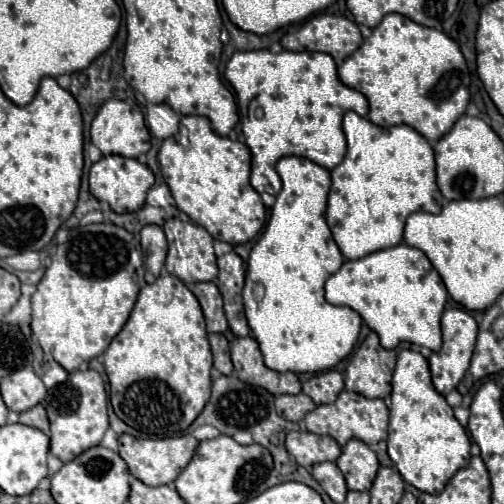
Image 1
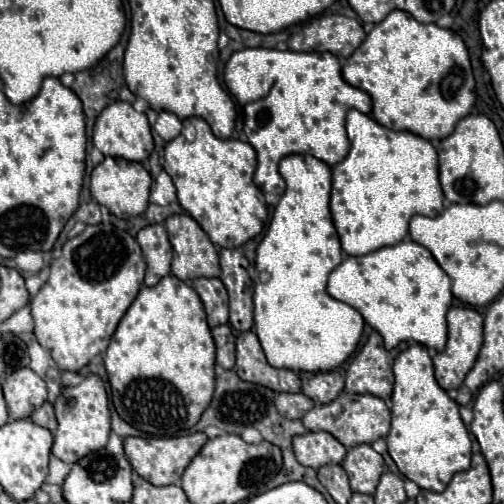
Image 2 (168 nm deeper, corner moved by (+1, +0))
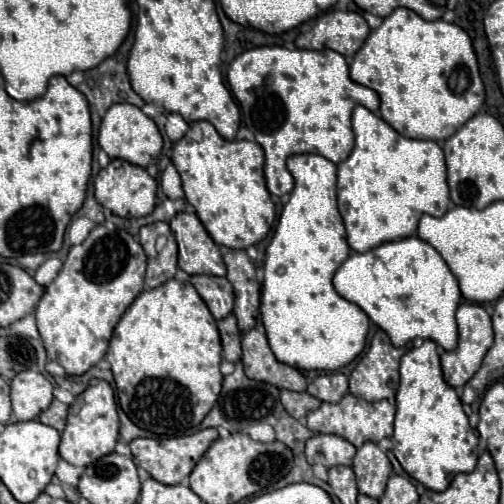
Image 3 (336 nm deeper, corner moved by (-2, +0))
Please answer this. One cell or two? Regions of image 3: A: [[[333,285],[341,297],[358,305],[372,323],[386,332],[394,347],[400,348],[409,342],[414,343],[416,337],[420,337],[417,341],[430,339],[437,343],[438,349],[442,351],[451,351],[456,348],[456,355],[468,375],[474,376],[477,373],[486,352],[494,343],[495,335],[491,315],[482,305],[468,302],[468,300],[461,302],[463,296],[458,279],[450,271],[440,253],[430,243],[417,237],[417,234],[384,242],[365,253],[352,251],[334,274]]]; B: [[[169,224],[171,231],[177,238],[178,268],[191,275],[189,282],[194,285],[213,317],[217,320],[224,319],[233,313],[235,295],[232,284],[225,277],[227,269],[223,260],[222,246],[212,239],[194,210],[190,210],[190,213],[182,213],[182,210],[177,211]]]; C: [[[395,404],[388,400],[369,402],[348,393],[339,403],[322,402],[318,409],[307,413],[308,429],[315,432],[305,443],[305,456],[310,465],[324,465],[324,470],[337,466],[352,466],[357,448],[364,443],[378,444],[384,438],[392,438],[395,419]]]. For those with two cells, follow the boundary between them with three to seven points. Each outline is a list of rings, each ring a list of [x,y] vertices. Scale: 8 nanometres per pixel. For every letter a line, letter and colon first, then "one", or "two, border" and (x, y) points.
A: two, border (461, 302), (454, 316), (458, 336), (456, 347)
B: two, border (191, 276), (193, 274), (224, 276)
C: two, border (315, 434), (337, 434), (348, 440), (356, 448)

